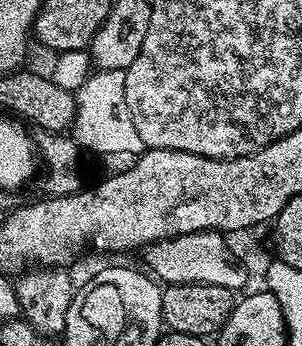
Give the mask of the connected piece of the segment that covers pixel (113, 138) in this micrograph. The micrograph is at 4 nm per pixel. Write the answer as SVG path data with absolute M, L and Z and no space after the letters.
M95 70L76 92L76 112L73 136L79 148L95 151L98 155L130 155L137 157L147 150L136 125L132 125L132 113L128 113L128 100L124 97L125 71Z

